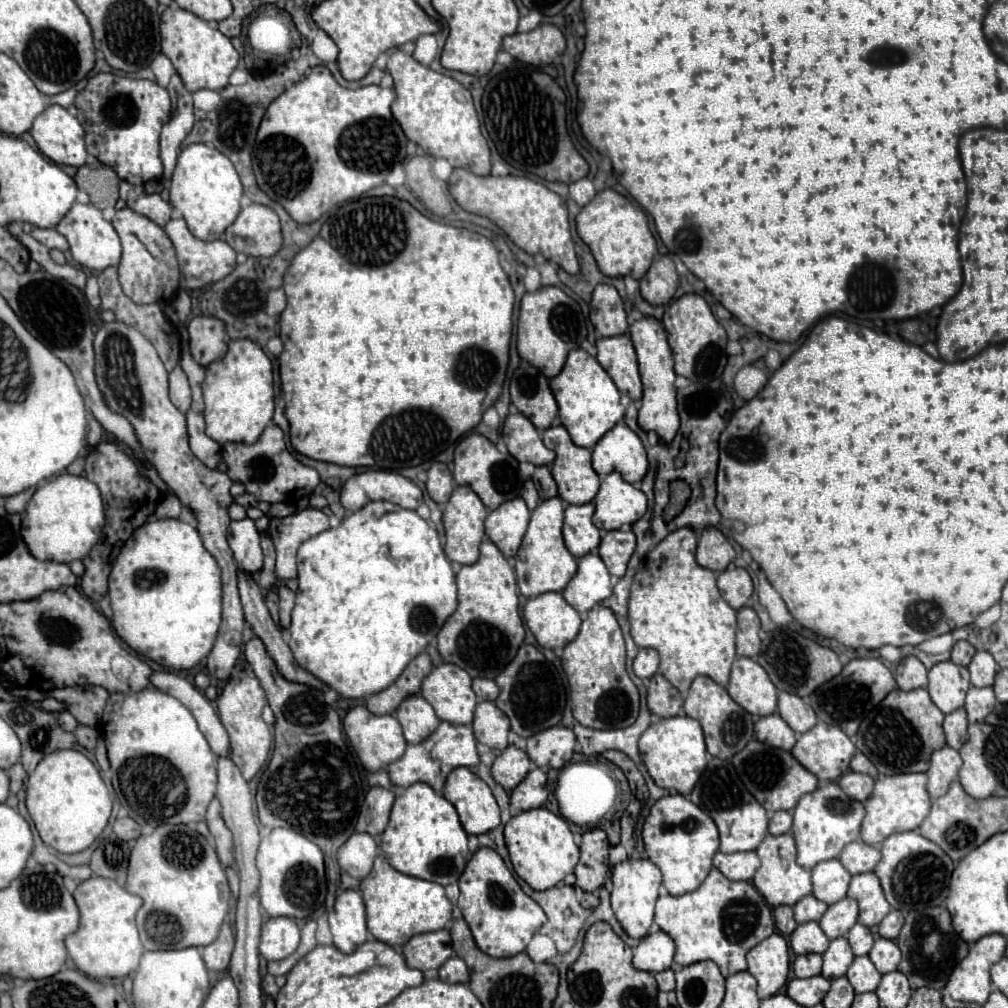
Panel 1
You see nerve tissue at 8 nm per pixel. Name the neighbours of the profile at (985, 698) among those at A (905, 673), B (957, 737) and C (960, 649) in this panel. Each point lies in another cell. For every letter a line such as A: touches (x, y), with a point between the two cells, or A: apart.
A: apart
B: touches (966, 715)
C: apart

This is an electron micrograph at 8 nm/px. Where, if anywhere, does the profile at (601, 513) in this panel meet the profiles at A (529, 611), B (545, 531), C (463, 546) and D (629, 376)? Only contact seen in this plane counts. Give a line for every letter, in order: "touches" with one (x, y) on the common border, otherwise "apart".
A: apart
B: apart
C: apart
D: apart

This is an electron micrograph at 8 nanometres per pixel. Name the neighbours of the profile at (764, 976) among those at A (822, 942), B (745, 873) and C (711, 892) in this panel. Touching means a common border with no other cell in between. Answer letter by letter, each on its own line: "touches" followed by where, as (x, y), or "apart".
A: touches (789, 947)
B: apart
C: touches (761, 941)

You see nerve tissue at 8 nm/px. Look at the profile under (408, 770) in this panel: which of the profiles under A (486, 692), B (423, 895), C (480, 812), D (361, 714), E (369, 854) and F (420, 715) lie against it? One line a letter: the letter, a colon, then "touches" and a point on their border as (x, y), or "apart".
A: apart
B: apart
C: touches (450, 771)
D: touches (399, 758)
E: apart
F: touches (426, 737)

